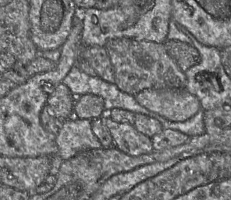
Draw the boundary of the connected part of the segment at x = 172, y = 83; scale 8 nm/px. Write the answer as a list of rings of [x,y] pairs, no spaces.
[[[131,38],[110,40],[106,45],[114,71],[115,84],[123,92],[137,95],[139,92],[152,90],[185,89],[187,78],[177,63],[167,53],[164,44]]]

